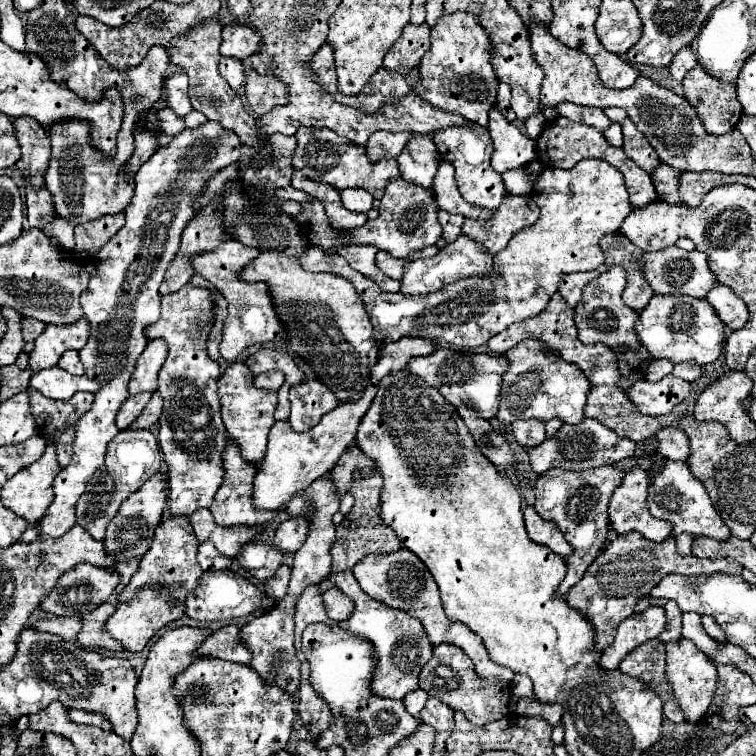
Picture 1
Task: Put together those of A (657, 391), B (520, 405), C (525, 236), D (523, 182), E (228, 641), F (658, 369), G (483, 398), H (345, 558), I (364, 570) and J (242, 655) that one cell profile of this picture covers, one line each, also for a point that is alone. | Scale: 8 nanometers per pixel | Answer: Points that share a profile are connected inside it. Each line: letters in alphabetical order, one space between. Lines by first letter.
A
B
C
D
E J
F
G
H
I

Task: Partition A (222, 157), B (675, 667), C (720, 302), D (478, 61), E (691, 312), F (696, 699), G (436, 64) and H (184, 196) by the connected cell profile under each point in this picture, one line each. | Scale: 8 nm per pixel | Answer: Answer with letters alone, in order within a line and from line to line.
A H
B F
C
D G
E

